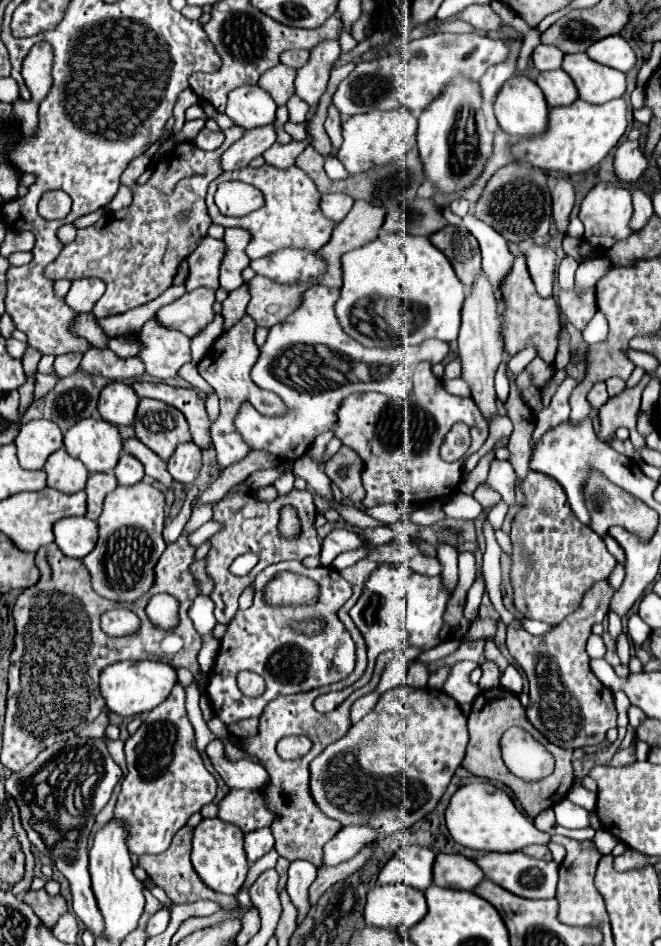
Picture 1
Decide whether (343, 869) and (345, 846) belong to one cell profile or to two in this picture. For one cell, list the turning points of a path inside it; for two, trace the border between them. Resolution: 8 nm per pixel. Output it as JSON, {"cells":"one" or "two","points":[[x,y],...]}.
{"cells":"two","points":[[323,866],[339,865],[340,863],[343,863],[345,860],[355,857],[359,852],[363,851],[365,848],[371,847]]}

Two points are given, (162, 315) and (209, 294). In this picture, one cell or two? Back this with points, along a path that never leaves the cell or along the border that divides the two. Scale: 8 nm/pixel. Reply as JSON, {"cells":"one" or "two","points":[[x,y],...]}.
{"cells":"one","points":[[190,314]]}

